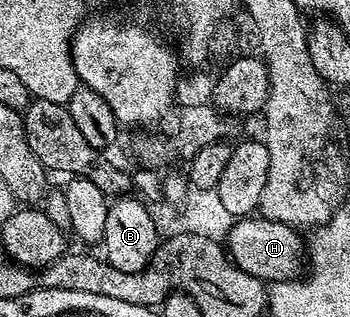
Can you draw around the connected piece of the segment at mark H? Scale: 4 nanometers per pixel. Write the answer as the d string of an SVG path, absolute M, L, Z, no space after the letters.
M259 214L235 221L226 239L226 251L246 274L265 282L297 279L306 268L305 237L293 225L266 220Z

